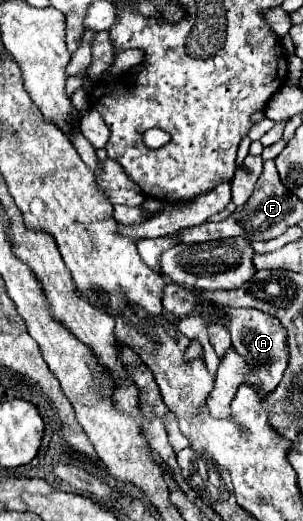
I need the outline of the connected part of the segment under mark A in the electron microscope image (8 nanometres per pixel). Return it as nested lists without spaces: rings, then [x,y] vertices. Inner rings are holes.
[[[222,307],[218,313],[218,321],[224,323],[224,327],[230,331],[232,335],[232,345],[236,347],[236,351],[240,351],[240,355],[244,355],[244,359],[248,359],[248,363],[252,363],[254,373],[248,375],[246,383],[260,383],[260,387],[264,387],[264,391],[274,391],[276,385],[282,379],[282,373],[286,369],[286,333],[284,327],[280,327],[280,321],[264,311],[258,309],[246,309],[246,307]]]

